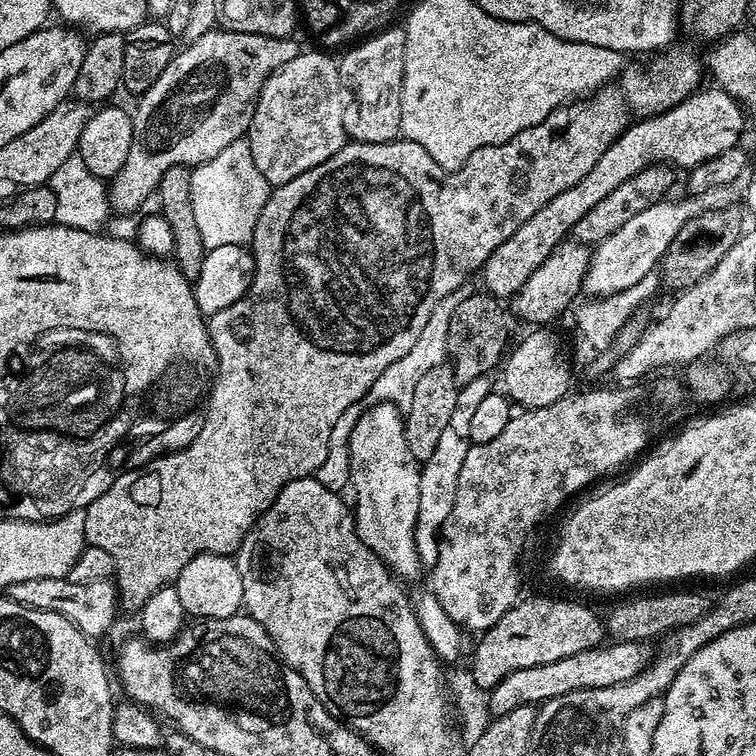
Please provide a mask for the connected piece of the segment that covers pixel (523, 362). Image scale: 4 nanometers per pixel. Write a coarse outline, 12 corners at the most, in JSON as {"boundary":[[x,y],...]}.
{"boundary":[[544,326],[507,353],[503,391],[524,410],[573,387],[559,338]]}

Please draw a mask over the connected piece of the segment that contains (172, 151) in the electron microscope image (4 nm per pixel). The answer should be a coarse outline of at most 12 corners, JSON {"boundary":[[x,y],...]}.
{"boundary":[[213,30],[134,108],[109,209],[241,139],[301,45]]}

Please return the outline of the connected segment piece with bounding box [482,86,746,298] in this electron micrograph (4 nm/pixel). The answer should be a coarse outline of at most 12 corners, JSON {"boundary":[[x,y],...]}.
{"boundary":[[718,86],[640,118],[482,269],[511,298],[626,178],[737,147],[745,109]]}

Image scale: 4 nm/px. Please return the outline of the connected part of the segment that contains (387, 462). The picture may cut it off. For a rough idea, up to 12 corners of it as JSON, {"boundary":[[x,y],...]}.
{"boundary":[[365,407],[348,439],[358,538],[418,579],[421,465],[401,409]]}

